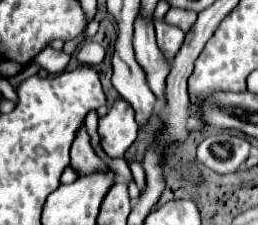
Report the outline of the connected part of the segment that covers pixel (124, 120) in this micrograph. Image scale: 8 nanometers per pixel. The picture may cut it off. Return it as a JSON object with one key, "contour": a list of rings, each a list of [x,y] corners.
{"contour":[[[116,101],[106,115],[98,117],[100,149],[110,159],[122,157],[124,151],[134,143],[138,123],[134,123],[134,109],[126,101]]]}

